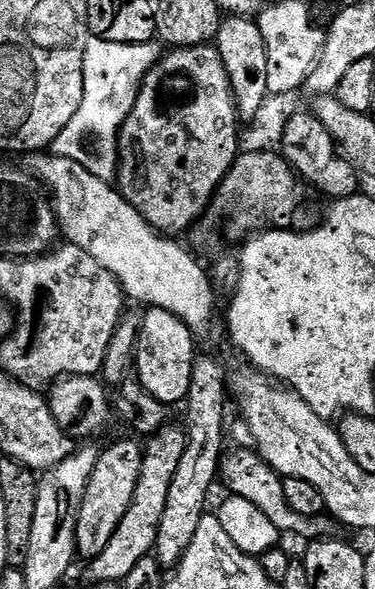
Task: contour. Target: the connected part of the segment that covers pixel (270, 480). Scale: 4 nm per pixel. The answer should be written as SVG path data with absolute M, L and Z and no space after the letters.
M230 449L221 459L219 478L222 483L225 481L228 493L243 500L251 500L251 504L255 504L255 508L259 508L259 512L263 512L263 516L267 516L267 520L271 520L271 524L275 524L275 528L282 535L298 534L299 537L305 538L304 540L324 540L330 537L332 530L329 529L335 526L334 519L329 516L304 518L299 516L299 512L291 512L291 504L287 504L287 496L283 496L281 475L276 474L265 463L256 449L248 449L233 451Z

